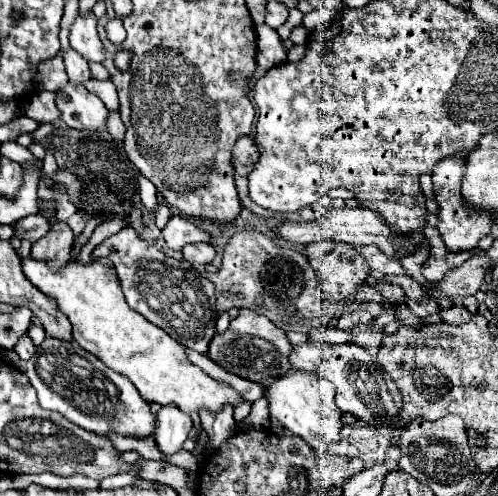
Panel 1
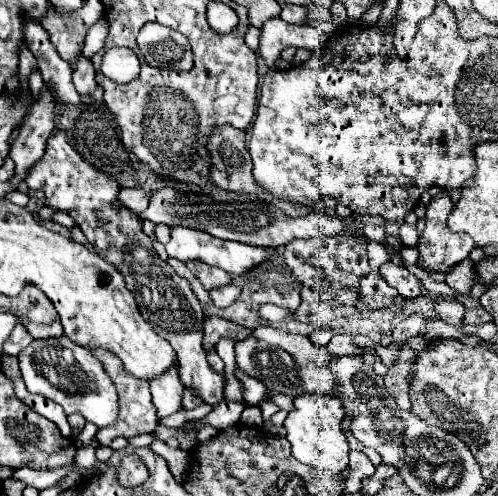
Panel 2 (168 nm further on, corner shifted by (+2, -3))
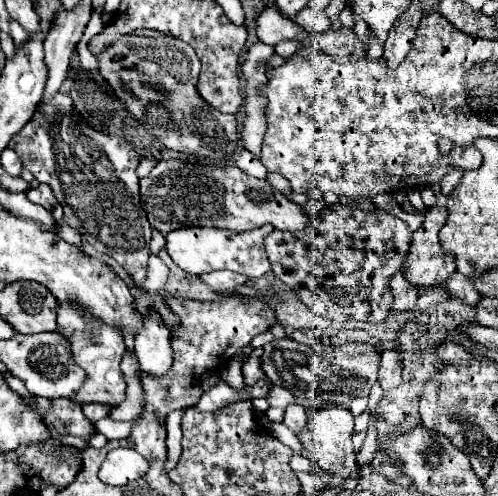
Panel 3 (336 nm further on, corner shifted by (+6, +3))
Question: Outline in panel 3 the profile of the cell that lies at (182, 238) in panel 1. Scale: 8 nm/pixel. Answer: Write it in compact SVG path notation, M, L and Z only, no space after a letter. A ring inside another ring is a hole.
M262 226L252 232L232 232L220 228L180 228L166 234L166 248L170 258L190 274L204 274L212 270L232 270L246 278L258 278L270 272L268 256L264 254L264 238L272 232L272 226Z

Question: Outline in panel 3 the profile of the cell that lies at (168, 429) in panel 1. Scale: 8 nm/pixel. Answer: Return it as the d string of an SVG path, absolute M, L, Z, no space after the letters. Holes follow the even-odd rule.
M152 312L144 318L144 330L136 334L136 356L140 370L150 376L166 376L172 368L170 330L162 324L160 314Z

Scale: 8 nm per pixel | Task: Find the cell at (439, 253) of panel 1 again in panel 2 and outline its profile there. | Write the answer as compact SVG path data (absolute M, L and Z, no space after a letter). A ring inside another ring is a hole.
M466 258L462 264L458 264L454 270L446 274L446 284L456 292L470 292L474 282L476 282L476 268L470 258Z

